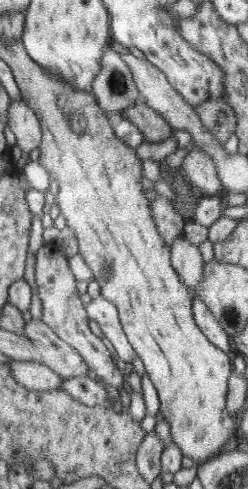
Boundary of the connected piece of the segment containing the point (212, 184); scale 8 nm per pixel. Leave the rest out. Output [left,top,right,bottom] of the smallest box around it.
[181,151,225,196]

